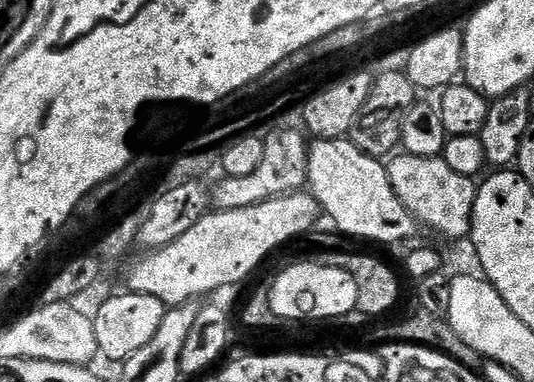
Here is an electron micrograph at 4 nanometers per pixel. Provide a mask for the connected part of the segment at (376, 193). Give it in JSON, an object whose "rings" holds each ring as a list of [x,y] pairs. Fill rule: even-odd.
{"rings":[[[350,139],[339,141],[313,140],[308,150],[308,184],[313,199],[318,202],[325,218],[329,217],[348,237],[361,237],[364,241],[381,241],[384,245],[396,245],[408,241],[418,230],[418,222],[398,199],[388,178],[383,160],[363,153]]]}

